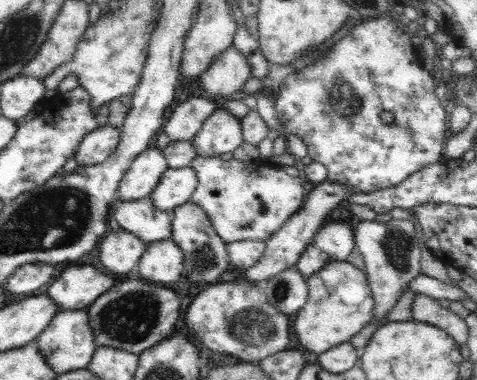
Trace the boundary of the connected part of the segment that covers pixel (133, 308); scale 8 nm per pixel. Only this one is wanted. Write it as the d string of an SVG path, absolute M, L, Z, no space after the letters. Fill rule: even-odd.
M116 281L86 310L97 346L125 349L139 355L145 349L175 333L174 323L180 317L180 301L176 293L166 287L154 287L150 283L140 281L124 281L124 283Z

